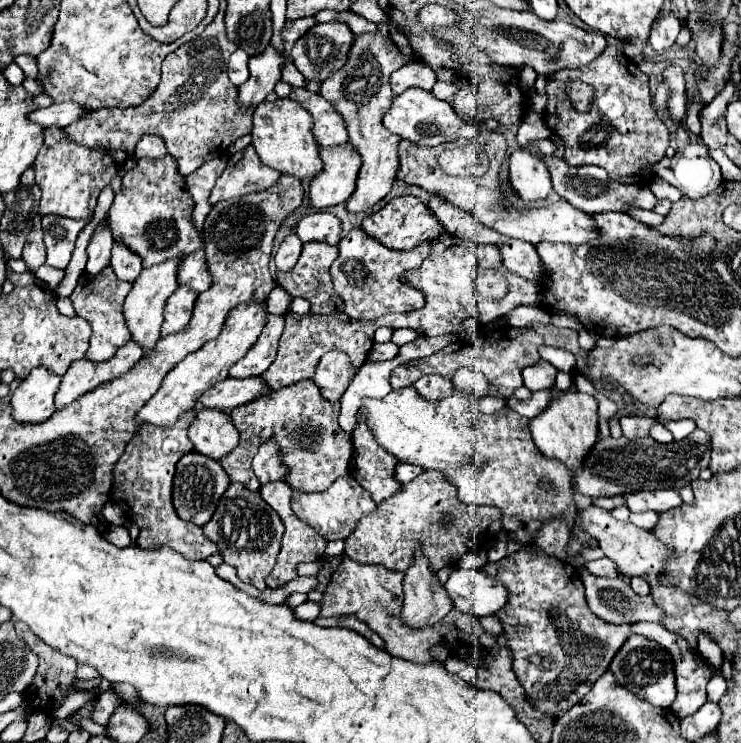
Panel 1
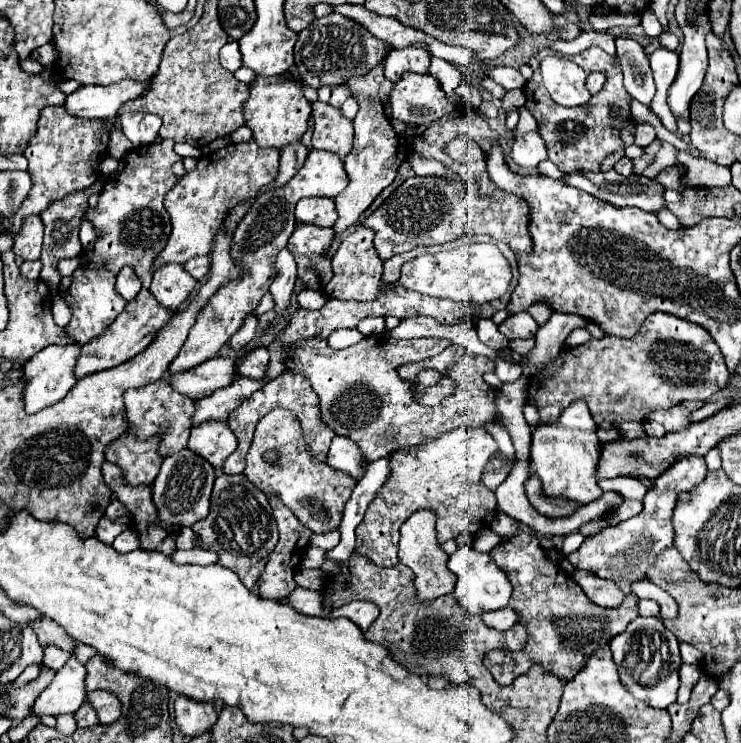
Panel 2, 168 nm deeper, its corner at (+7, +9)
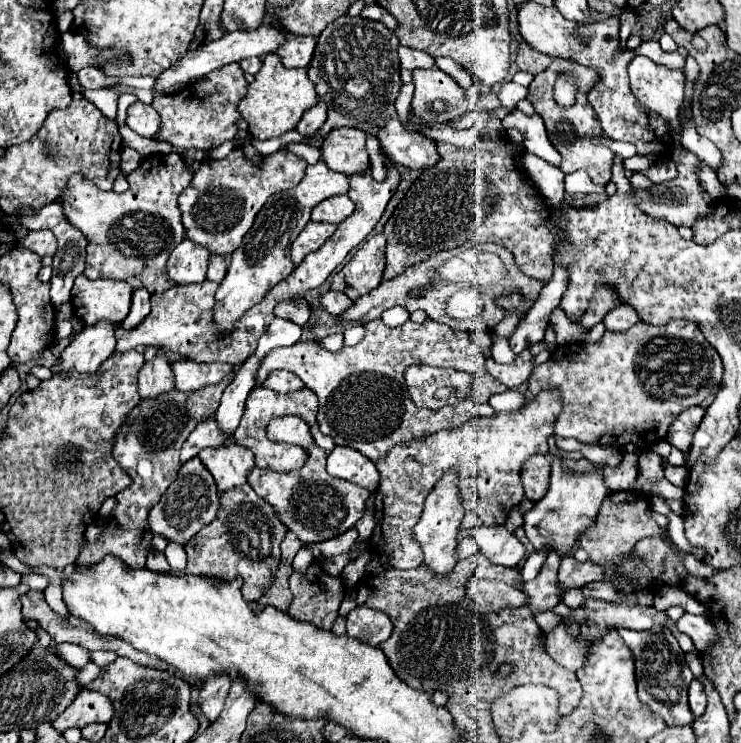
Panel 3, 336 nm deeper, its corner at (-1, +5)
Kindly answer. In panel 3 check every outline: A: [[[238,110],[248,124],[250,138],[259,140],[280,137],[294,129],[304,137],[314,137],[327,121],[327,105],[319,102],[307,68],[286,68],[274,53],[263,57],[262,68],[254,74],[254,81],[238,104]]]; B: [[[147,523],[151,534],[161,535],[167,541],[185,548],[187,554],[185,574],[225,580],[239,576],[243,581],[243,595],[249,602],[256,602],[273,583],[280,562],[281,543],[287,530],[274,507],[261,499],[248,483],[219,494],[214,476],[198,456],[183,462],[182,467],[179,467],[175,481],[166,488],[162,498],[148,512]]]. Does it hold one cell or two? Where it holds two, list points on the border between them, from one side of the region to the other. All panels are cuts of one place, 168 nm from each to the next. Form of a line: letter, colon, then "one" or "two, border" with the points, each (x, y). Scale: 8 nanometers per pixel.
A: two, border (318, 101), (316, 105), (312, 106), (299, 119), (295, 128)
B: two, border (219, 494), (219, 506), (215, 517), (184, 547)

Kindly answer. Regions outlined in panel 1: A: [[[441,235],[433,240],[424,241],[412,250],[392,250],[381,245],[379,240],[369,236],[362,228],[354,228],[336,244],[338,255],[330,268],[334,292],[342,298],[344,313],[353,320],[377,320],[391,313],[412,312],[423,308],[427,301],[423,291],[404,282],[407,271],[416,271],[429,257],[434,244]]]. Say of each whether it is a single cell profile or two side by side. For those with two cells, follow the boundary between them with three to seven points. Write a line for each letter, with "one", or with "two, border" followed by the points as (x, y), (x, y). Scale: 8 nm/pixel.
A: one

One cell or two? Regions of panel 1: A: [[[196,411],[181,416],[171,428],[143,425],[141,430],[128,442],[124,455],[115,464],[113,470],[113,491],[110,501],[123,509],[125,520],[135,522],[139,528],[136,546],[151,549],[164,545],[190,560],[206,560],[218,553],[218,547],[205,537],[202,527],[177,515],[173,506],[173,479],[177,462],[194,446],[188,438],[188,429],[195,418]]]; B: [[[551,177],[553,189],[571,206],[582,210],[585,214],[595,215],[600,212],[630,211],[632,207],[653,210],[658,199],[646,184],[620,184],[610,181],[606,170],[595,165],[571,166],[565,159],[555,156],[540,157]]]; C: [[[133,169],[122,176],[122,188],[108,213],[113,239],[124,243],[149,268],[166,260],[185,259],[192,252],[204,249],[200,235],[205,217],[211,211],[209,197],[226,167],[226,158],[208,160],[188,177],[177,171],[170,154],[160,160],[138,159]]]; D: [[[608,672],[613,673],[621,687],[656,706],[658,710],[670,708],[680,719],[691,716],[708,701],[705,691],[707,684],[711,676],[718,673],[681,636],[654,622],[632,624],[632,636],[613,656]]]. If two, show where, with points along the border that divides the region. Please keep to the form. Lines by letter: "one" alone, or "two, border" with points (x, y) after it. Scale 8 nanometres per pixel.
A: one
B: one
C: two, border (184, 177), (183, 180), (193, 201), (191, 218), (194, 226), (200, 232)
D: two, border (632, 635), (639, 634), (651, 639), (668, 654), (672, 663), (676, 690), (670, 707)

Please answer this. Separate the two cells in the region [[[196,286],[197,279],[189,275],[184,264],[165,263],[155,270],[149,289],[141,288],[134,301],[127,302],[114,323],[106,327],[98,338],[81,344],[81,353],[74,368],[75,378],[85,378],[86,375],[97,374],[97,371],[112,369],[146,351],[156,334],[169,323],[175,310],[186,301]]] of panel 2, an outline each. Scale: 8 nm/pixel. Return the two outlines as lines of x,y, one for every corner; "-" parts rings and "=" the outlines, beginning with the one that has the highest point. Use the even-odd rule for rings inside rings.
170,262
155,270
149,291
166,310
177,310
197,286
184,264
=
141,288
134,301
127,302
126,307
123,308
122,313
119,313
114,323
106,327
98,338
81,344
81,353
74,368
75,378
85,378
86,375
97,374
97,371
112,369
112,367
121,365
128,359
143,353
154,341
156,334
169,323
175,312
175,310
166,310
158,300
155,300
149,289

